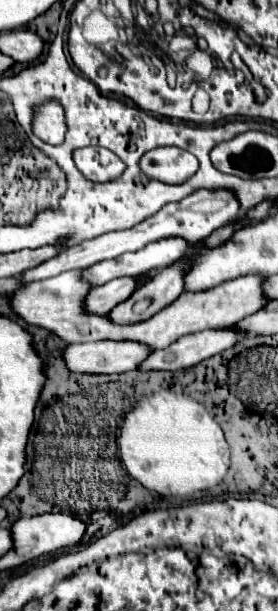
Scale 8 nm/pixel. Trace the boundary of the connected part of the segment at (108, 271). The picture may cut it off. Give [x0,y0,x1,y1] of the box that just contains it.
[85,238,187,286]

